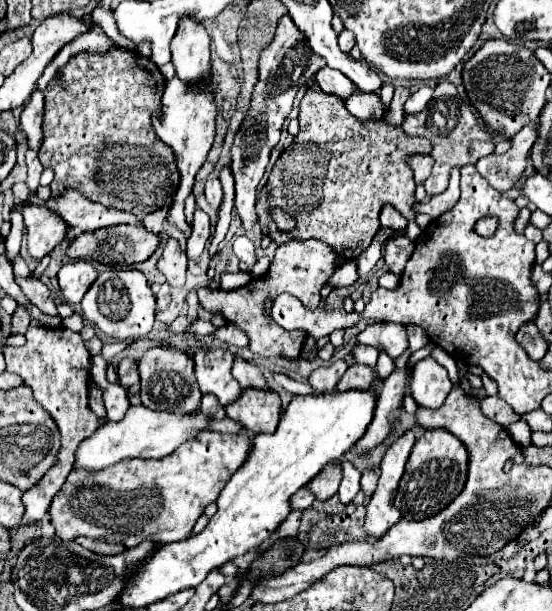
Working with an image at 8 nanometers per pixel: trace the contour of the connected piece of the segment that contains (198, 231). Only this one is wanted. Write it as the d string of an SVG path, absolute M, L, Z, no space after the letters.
M196 208L192 234L190 234L188 242L186 242L188 258L198 258L204 252L204 246L206 246L208 238L210 238L210 220L208 220L208 216L200 208Z

